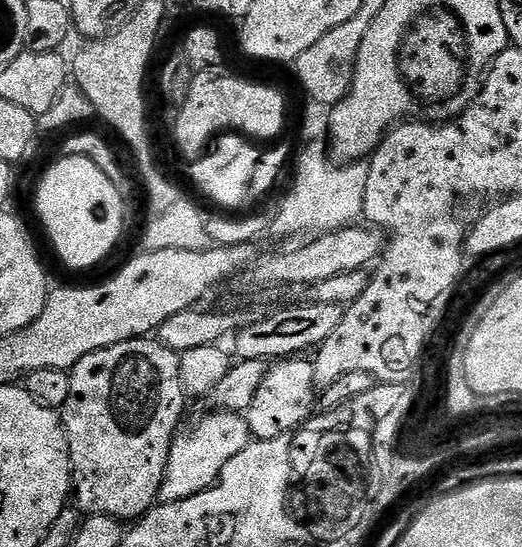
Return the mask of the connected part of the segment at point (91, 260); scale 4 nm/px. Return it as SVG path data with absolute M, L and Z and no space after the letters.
M69 155L60 160L44 173L35 207L56 253L71 267L95 267L123 235L123 198L113 181L85 156Z

